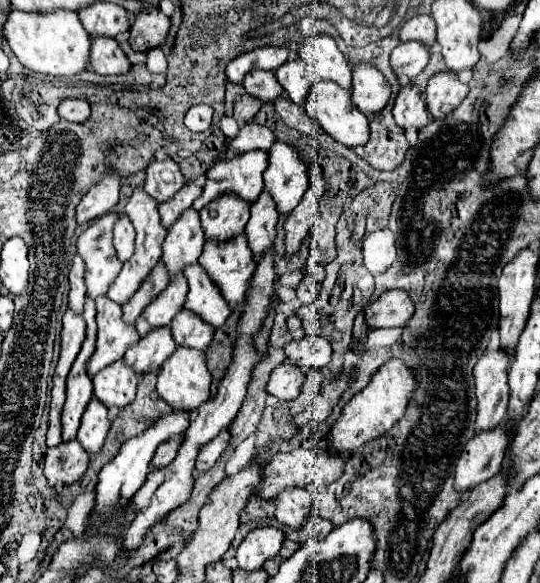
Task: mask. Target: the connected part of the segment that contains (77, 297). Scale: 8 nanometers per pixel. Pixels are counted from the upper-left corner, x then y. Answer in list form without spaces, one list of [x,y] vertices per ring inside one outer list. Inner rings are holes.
[[[76,254],[74,264],[70,270],[70,296],[68,296],[68,306],[72,312],[82,314],[84,310],[84,298],[86,298],[86,286],[84,286],[84,262]]]

